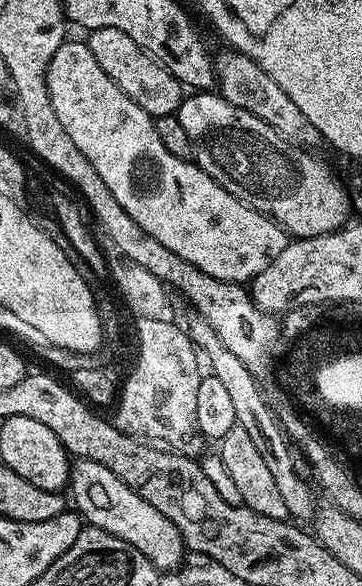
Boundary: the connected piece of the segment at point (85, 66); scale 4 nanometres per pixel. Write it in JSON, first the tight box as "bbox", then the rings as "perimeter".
{"bbox":[47,40,289,283],"perimeter":[[[64,40],[63,45],[57,47],[57,55],[53,55],[47,68],[49,99],[53,99],[53,111],[57,111],[61,127],[65,127],[69,139],[77,143],[81,155],[93,163],[105,187],[113,191],[113,199],[129,211],[129,219],[133,219],[141,231],[149,231],[161,247],[169,247],[173,255],[181,255],[185,263],[193,263],[193,267],[205,271],[205,275],[213,275],[213,279],[247,283],[265,271],[265,267],[285,251],[289,234],[261,211],[250,209],[229,195],[229,191],[205,175],[194,160],[170,153],[165,143],[161,143],[161,135],[157,135],[155,118],[141,111],[141,107],[137,107],[137,103],[133,103],[133,99],[129,99],[129,95],[105,75],[105,71],[101,71],[101,63],[93,59],[93,51],[89,51],[86,40],[71,40]]]}

